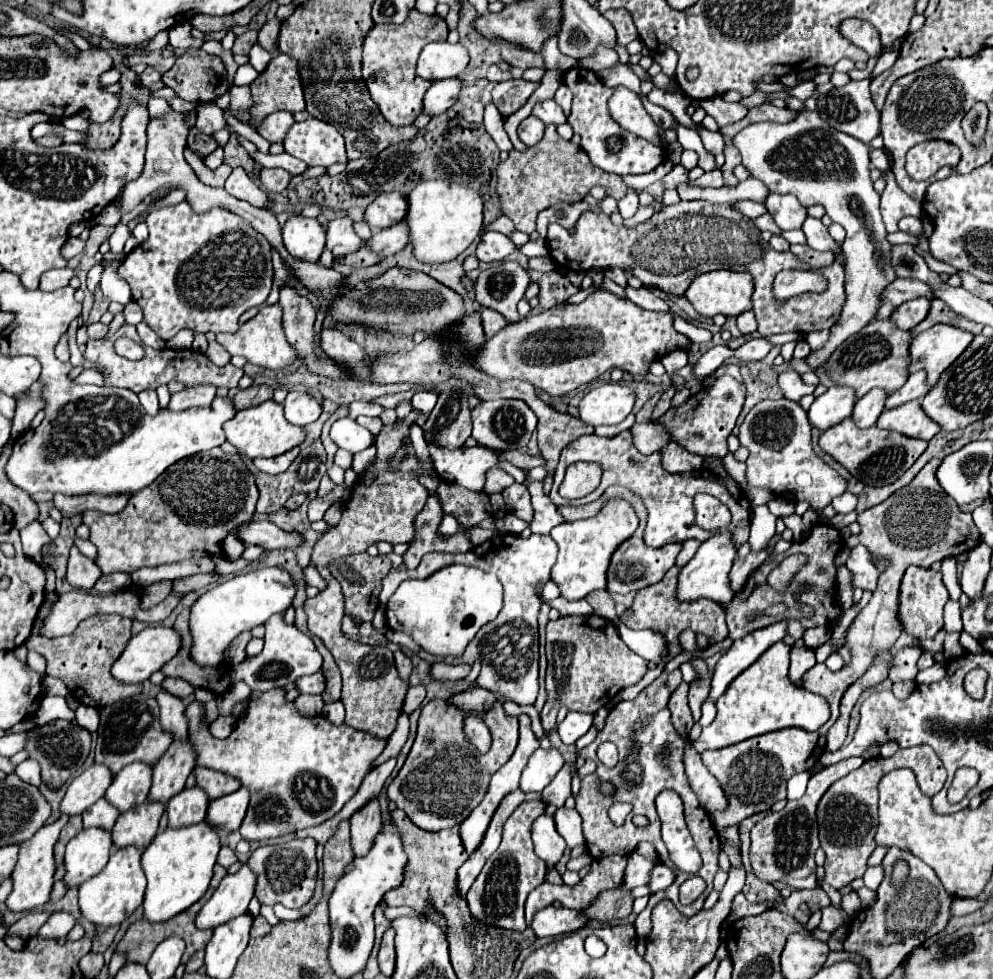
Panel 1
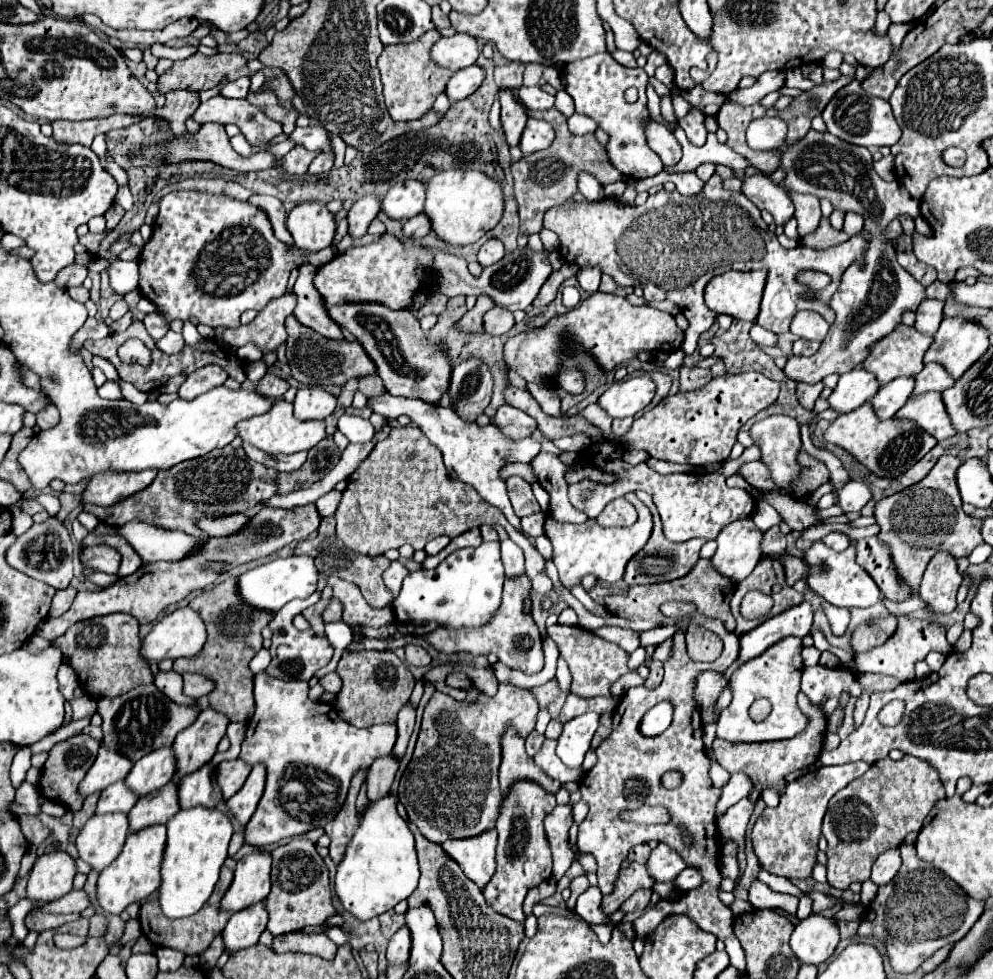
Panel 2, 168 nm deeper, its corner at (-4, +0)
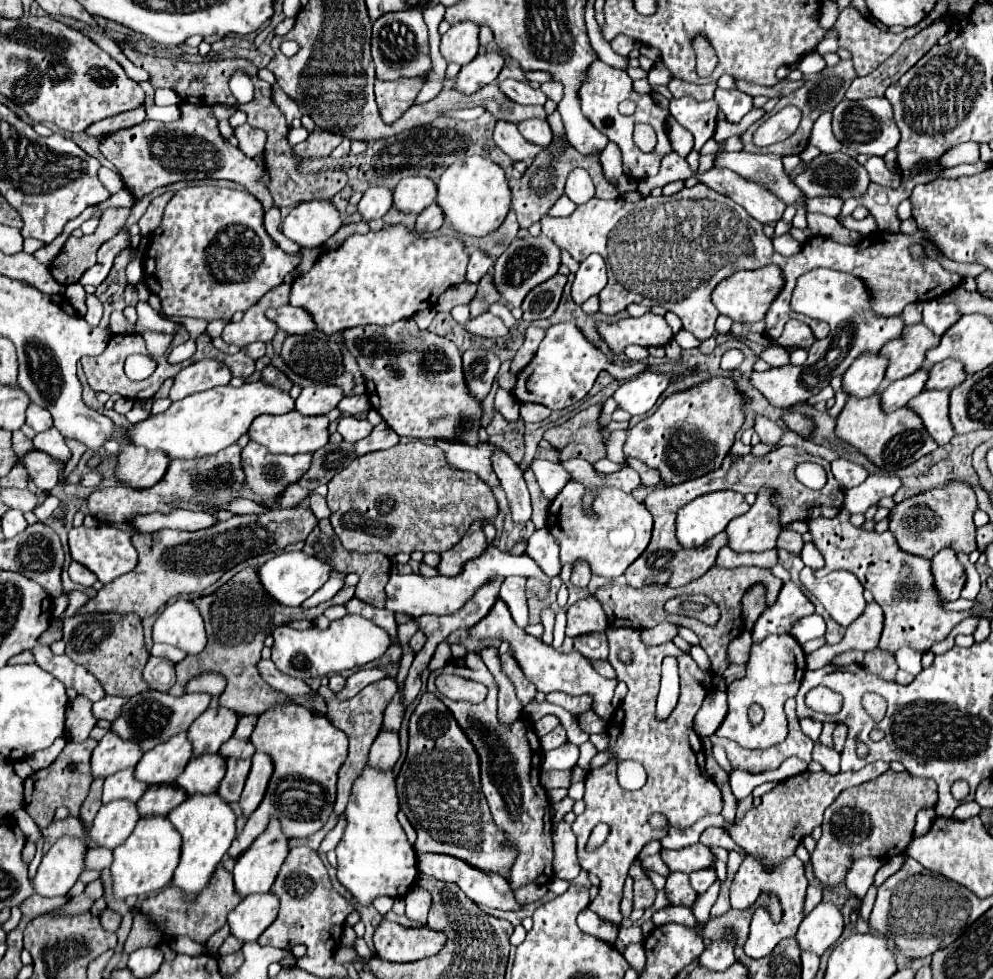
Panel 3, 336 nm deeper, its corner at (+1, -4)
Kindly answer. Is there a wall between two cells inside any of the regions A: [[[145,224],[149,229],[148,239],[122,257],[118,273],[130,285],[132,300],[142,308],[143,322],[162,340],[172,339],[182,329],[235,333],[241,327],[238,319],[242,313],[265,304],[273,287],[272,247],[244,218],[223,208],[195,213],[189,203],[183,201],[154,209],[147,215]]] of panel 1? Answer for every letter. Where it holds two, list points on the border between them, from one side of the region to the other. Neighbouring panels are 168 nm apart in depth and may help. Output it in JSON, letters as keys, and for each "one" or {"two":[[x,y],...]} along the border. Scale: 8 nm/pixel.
{"A":"one"}

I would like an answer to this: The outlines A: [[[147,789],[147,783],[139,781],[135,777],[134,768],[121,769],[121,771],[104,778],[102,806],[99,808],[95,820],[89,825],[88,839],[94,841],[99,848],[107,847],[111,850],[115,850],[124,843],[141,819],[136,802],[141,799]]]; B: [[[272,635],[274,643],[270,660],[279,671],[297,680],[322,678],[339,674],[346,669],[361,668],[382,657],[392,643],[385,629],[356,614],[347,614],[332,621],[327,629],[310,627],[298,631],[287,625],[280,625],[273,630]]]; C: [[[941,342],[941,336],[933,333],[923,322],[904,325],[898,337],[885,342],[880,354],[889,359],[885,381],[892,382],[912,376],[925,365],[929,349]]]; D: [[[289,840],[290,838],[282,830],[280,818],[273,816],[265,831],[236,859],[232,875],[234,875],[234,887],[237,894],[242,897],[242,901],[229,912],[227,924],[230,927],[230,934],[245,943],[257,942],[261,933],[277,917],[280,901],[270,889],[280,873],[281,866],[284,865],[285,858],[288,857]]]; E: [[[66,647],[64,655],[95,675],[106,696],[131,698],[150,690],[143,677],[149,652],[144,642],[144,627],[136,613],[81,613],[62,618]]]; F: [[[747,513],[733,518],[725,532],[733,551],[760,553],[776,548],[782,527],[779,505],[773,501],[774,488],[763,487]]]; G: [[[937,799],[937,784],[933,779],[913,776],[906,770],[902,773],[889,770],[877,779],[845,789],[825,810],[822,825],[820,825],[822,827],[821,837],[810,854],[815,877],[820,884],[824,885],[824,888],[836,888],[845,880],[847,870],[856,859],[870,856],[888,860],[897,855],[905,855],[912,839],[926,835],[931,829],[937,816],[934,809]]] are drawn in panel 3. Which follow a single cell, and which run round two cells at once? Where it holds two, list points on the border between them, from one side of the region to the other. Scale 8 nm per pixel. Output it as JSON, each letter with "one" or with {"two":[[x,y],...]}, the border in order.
{"A":{"two":[[135,802],[128,798],[116,798],[102,804]]},"B":"one","C":"one","D":{"two":[[269,892],[252,892],[242,898]]},"E":"one","F":"one","G":{"two":[[933,807],[926,805],[916,813],[915,823],[912,827],[912,835],[914,837]]}}

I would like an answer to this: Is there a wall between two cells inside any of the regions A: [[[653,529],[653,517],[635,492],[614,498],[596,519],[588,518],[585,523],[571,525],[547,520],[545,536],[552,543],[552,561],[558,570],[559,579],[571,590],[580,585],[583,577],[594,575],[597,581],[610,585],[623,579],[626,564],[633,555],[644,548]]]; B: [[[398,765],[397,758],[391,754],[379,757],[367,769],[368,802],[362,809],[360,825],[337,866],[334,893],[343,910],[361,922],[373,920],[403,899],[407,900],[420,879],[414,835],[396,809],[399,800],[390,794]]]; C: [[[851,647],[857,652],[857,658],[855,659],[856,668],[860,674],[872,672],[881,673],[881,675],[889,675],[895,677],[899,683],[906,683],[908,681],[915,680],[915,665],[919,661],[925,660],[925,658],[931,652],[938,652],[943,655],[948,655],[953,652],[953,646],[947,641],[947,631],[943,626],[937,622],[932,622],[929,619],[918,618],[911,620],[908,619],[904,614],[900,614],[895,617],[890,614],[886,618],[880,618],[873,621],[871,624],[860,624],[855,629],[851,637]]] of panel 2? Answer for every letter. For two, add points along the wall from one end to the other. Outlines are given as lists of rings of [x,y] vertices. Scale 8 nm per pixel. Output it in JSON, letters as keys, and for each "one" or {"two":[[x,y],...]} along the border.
{"A":{"two":[[623,495],[637,514],[637,518],[632,524],[629,526],[601,526],[596,518]]},"B":{"two":[[389,794],[376,800],[362,814]]},"C":{"two":[[897,617],[897,628],[883,643],[869,650],[857,652]]}}

